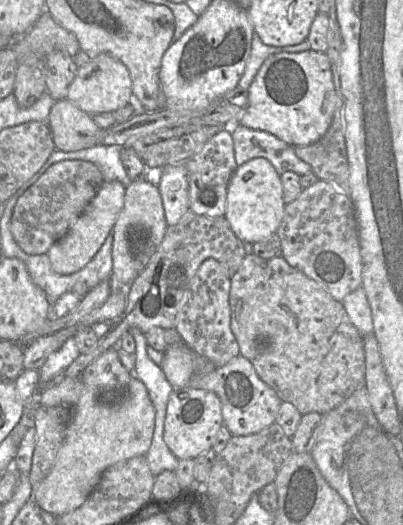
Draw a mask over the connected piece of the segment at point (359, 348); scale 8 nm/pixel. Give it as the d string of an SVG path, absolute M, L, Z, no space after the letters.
M246 255L238 271L231 277L229 303L231 309L230 326L238 342L240 354L251 362L258 376L277 393L283 402L293 404L302 415L310 412L317 412L323 415L340 405L359 387L364 386L363 336L351 323L341 302L335 300L320 284L290 266L283 257L263 259L257 255Z

